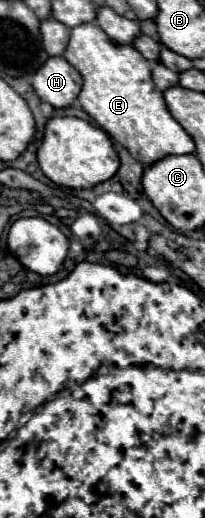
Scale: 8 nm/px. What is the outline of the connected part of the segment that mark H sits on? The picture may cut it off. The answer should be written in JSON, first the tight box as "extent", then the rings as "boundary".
{"extent":[33,55,81,109],"boundary":[[[61,55],[49,57],[33,75],[33,89],[41,101],[55,109],[67,107],[75,101],[81,89],[81,75]]]}

